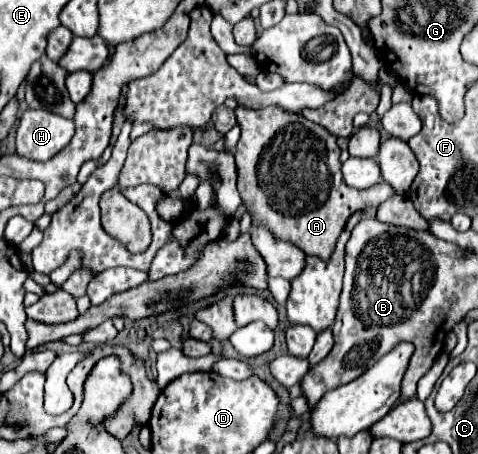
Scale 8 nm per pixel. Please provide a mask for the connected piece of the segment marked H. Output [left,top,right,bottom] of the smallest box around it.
[16,110,74,162]

